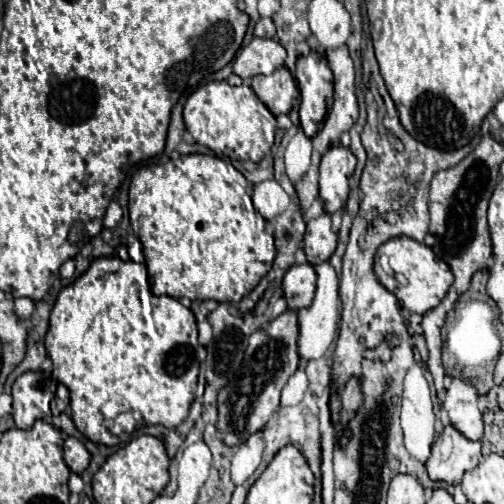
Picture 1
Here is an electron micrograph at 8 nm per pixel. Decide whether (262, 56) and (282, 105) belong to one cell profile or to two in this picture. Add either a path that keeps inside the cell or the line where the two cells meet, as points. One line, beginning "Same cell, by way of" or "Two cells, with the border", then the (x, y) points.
Two cells, with the border (248, 82), (254, 76), (270, 75), (272, 74), (272, 72), (274, 72), (274, 70), (277, 70), (278, 68), (281, 68), (285, 65)

